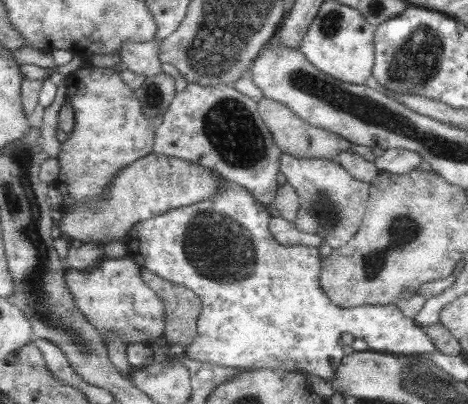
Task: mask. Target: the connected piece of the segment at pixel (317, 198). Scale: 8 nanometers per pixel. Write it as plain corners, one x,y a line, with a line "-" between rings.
282,153
279,170
300,197
301,208
293,220
296,229
321,236
324,243
333,249
345,245
358,232
364,219
364,203
369,194
368,182
356,180
336,160
326,158
303,159

